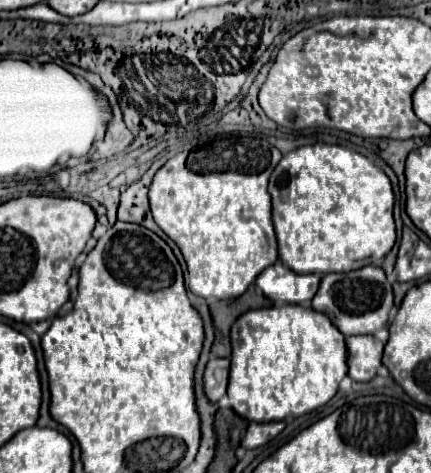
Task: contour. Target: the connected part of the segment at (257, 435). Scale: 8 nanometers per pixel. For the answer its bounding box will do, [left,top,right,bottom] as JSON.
[240,422,284,450]

